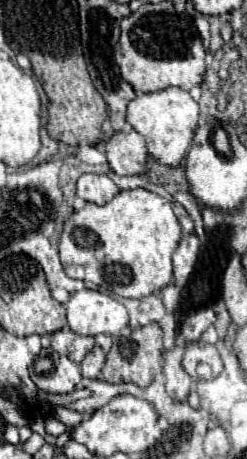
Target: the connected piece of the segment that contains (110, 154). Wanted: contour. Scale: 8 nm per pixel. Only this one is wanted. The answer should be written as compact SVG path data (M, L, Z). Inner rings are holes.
M133 131L115 133L105 145L107 161L117 175L141 175L147 171L147 147L143 137Z

